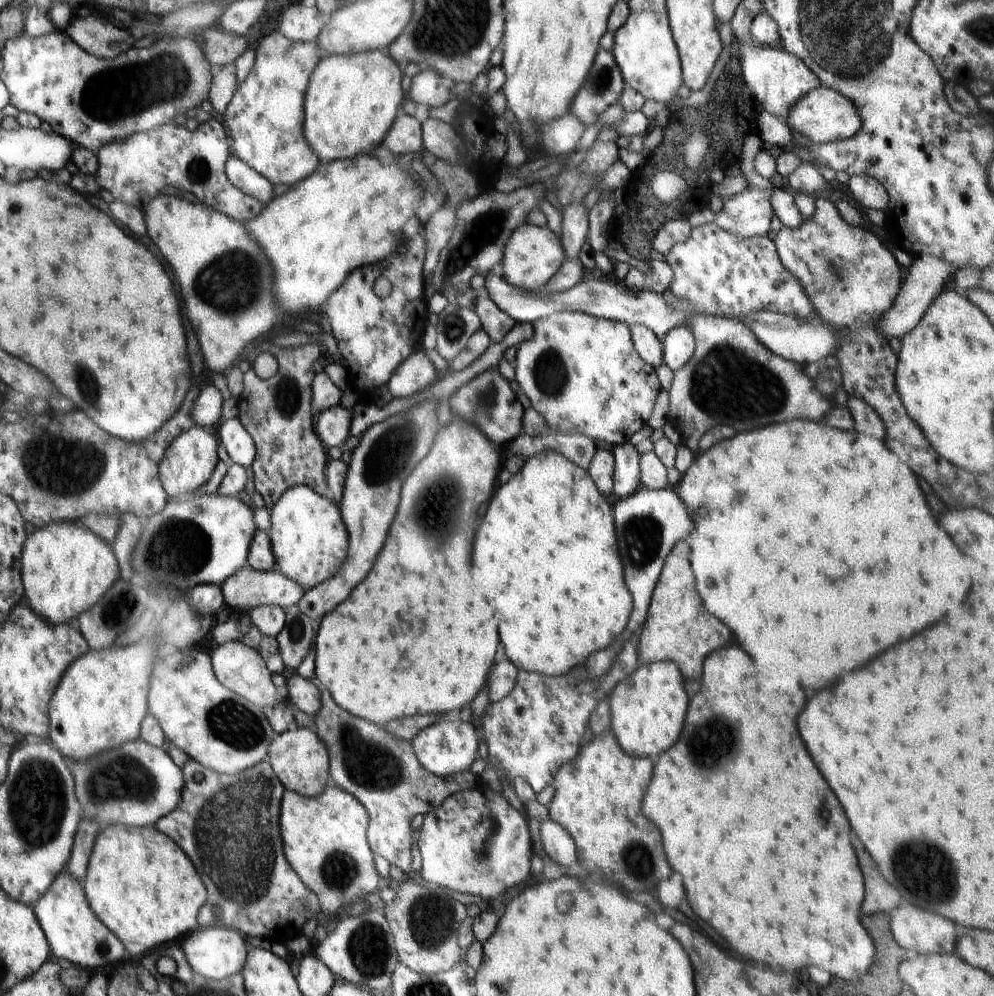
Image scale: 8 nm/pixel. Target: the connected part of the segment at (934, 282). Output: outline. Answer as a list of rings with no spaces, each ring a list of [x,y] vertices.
[[[924,253],[914,258],[912,268],[908,272],[904,284],[901,284],[898,291],[899,296],[895,298],[892,308],[881,318],[876,320],[877,332],[881,335],[892,334],[901,340],[902,336],[912,330],[932,304],[932,301],[944,290],[948,278],[953,277],[955,268],[946,259]]]

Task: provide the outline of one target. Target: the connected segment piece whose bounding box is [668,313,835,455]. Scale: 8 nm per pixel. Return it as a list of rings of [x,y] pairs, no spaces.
[[[696,313],[689,318],[689,331],[693,334],[696,341],[696,346],[693,355],[690,360],[686,362],[682,370],[674,372],[671,387],[668,390],[669,394],[669,412],[668,421],[680,434],[682,445],[686,445],[694,455],[699,454],[699,440],[704,434],[710,432],[712,428],[717,425],[728,425],[732,428],[736,428],[738,432],[750,432],[754,428],[762,428],[762,426],[768,426],[768,424],[774,424],[774,422],[784,422],[784,420],[824,420],[824,414],[830,410],[830,406],[834,406],[835,401],[832,397],[823,398],[815,387],[815,382],[808,378],[805,372],[805,366],[798,363],[793,363],[791,360],[786,360],[780,355],[775,355],[770,352],[757,338],[756,335],[746,326],[740,319],[736,317],[721,317],[714,315],[705,315],[702,313]]]

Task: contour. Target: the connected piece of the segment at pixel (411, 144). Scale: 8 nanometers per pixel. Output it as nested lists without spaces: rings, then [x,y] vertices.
[[[400,107],[392,126],[388,130],[382,144],[394,154],[418,152],[423,149],[421,123],[412,115],[408,115]]]

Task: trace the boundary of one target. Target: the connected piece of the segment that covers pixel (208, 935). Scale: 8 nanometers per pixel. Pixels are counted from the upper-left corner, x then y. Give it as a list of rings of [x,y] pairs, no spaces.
[[[220,924],[210,927],[199,927],[189,933],[181,944],[188,964],[196,974],[201,974],[204,978],[222,980],[228,976],[240,974],[246,958],[246,938]]]

